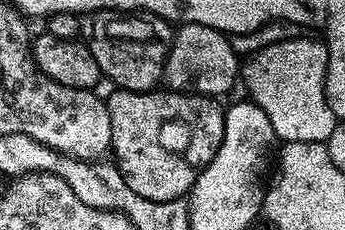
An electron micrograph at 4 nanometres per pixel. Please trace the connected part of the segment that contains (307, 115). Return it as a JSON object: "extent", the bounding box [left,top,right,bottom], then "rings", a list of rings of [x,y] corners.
{"extent":[241,38,328,143],"rings":[[[290,38],[287,42],[274,42],[267,50],[262,50],[258,58],[245,59],[245,73],[241,75],[241,85],[250,90],[258,90],[255,102],[265,109],[274,137],[285,142],[325,143],[328,133],[324,125],[317,126],[320,91],[326,85],[328,52],[325,41],[314,38]]]}

